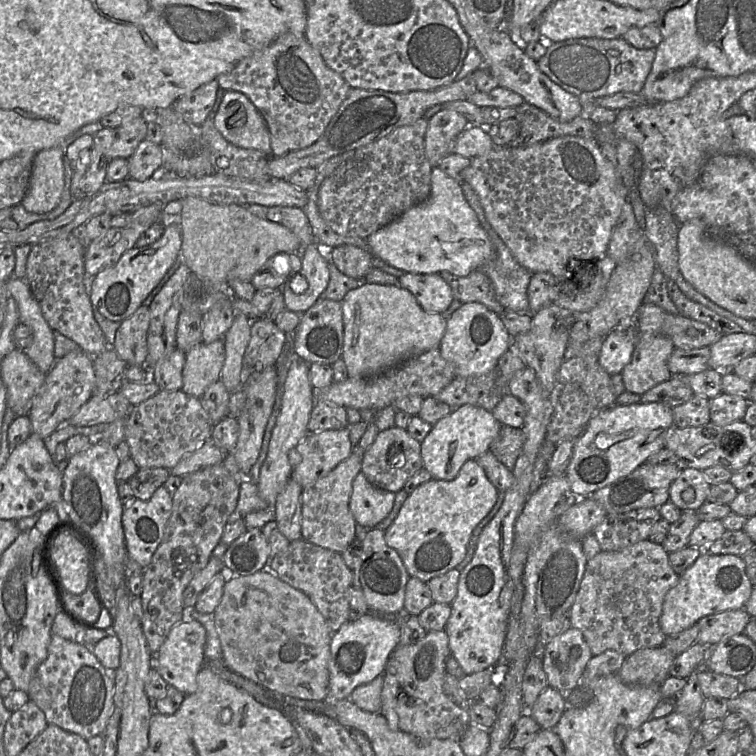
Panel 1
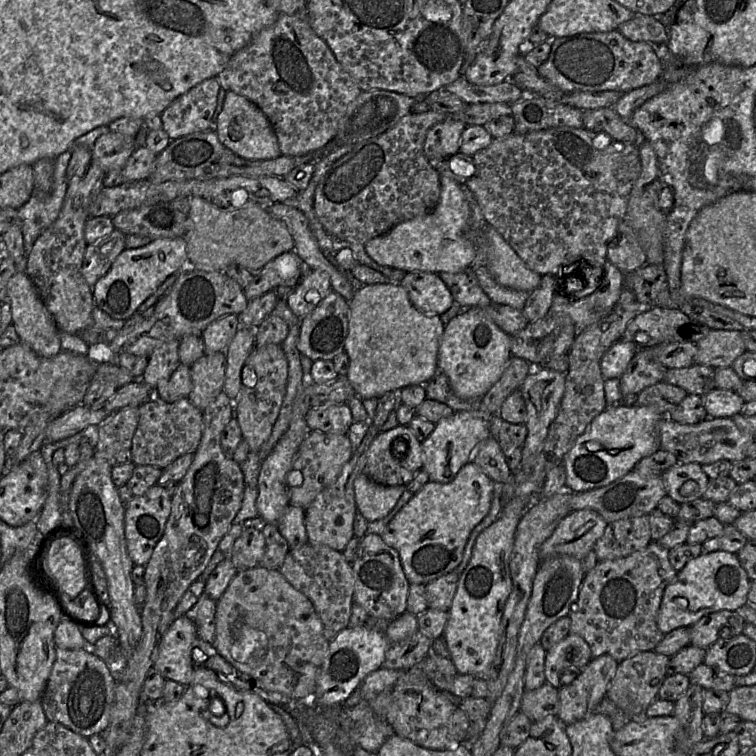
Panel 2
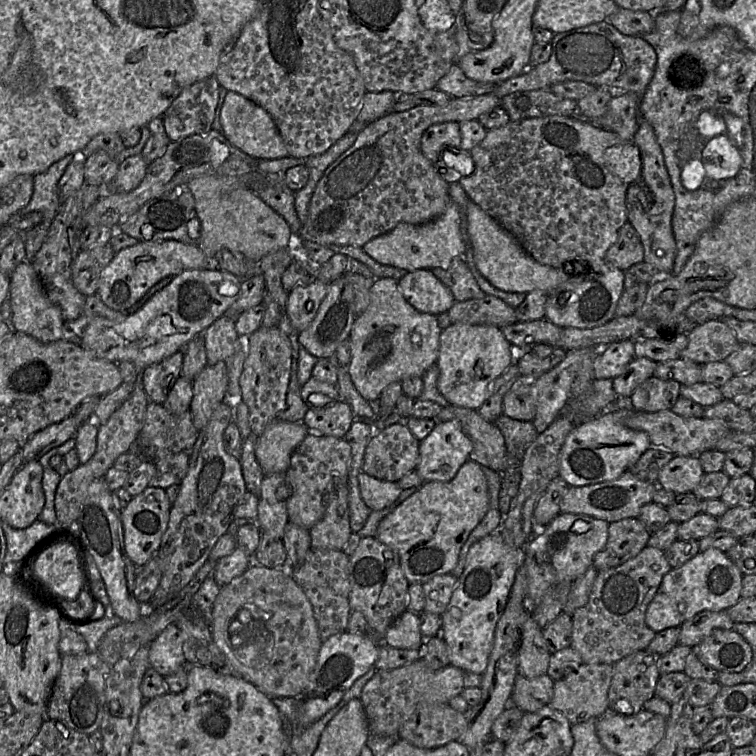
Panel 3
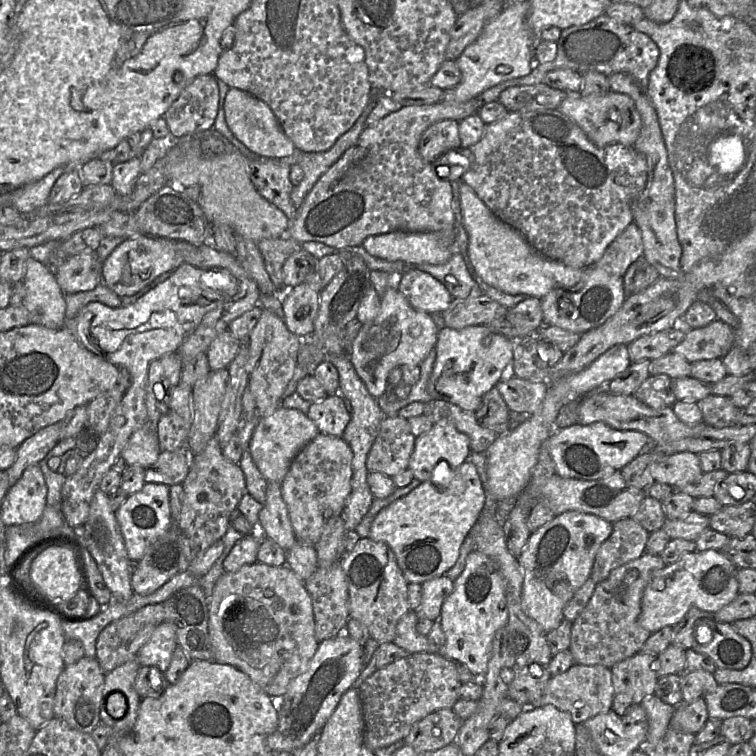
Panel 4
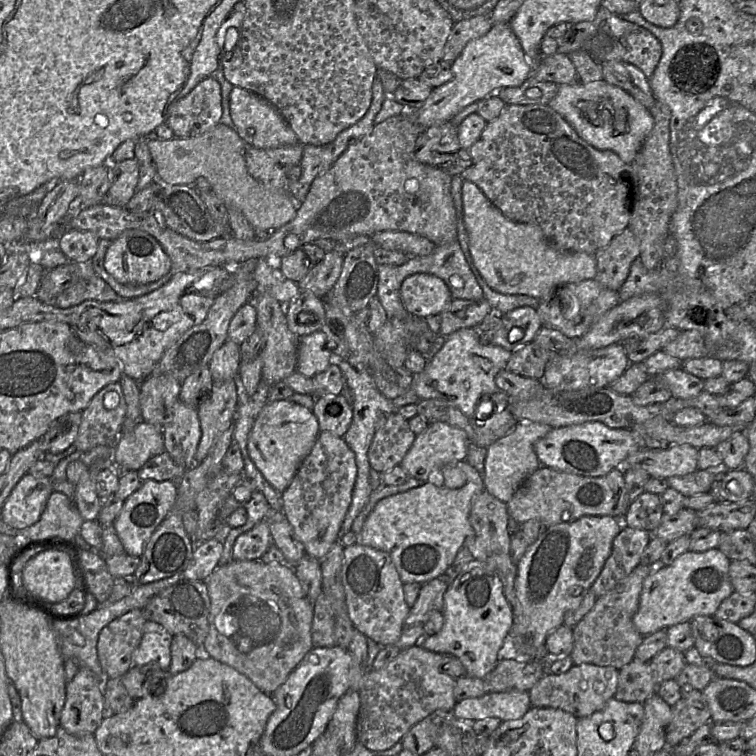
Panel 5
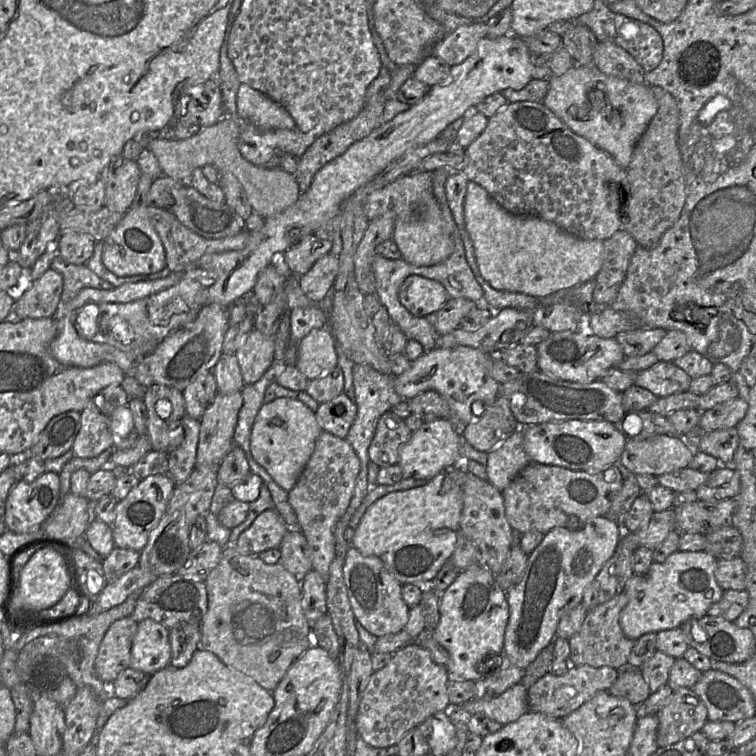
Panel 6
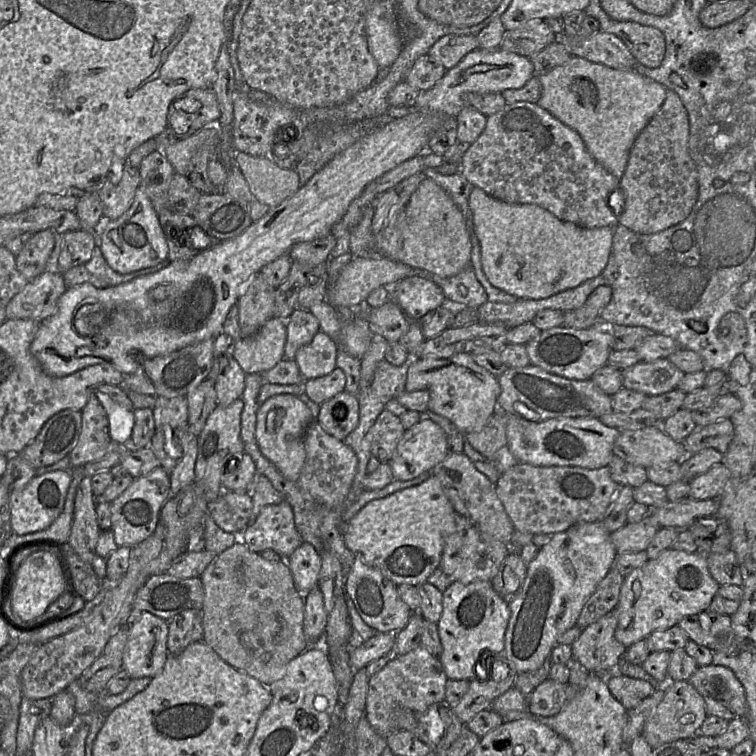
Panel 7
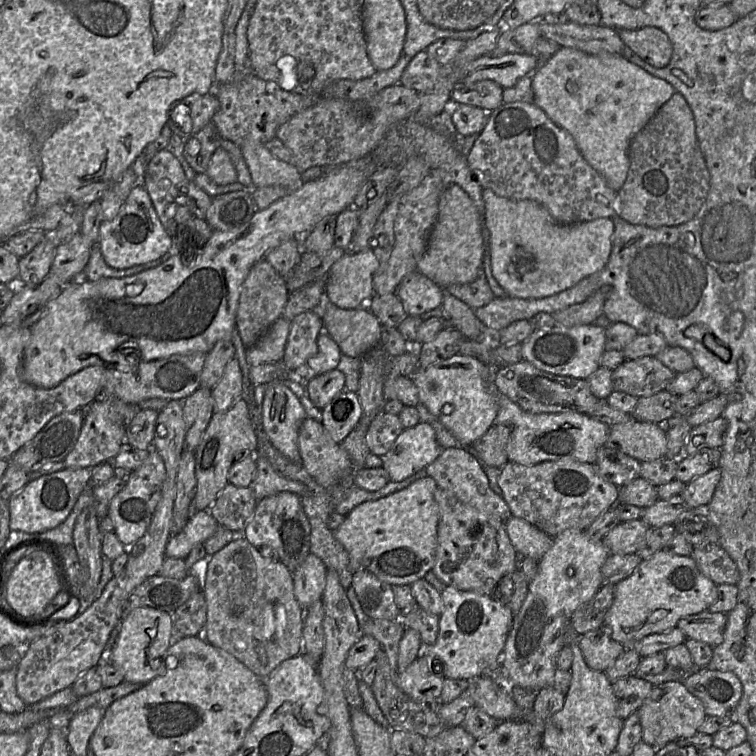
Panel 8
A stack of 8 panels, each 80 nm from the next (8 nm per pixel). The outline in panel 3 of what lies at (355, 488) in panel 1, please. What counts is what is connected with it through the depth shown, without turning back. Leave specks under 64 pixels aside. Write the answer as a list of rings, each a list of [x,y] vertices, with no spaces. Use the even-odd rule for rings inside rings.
[[[364,472],[359,474],[358,480],[361,497],[371,511],[390,506],[402,492],[397,482],[379,480]]]

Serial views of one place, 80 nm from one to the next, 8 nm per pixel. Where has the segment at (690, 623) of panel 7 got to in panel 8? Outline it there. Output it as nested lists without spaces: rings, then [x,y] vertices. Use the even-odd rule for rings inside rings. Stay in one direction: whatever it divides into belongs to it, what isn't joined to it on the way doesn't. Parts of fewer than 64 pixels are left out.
[[[704,610],[697,614],[687,615],[678,620],[678,627],[686,636],[714,647],[724,639],[727,613]]]

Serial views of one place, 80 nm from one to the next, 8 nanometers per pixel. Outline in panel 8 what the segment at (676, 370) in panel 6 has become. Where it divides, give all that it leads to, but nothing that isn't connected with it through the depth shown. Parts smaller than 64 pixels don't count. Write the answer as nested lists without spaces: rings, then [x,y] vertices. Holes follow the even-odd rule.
[[[655,357],[626,360],[611,372],[613,389],[637,398],[666,390],[676,376]]]

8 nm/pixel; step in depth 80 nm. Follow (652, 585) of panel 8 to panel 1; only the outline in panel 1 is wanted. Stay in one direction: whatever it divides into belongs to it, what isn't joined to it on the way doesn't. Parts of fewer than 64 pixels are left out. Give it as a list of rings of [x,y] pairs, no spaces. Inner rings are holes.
[[[702,552],[665,595],[659,619],[660,628],[669,636],[691,627],[703,617],[727,610],[743,609],[752,589],[742,557]]]

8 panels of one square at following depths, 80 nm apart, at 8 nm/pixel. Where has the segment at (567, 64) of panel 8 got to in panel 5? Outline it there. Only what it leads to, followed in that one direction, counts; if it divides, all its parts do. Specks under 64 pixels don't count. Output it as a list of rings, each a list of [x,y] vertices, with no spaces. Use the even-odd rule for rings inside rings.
[[[604,79],[589,83],[558,85],[556,96],[548,106],[559,113],[577,134],[599,150],[610,150],[631,164],[654,125],[649,109],[623,89]]]

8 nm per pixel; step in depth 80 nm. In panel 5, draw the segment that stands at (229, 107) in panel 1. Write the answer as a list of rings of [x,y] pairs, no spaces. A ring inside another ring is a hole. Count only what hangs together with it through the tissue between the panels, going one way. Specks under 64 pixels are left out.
[[[234,86],[231,90],[230,115],[236,127],[236,132],[247,145],[260,149],[272,149],[299,142],[296,134],[276,107],[244,88]]]

